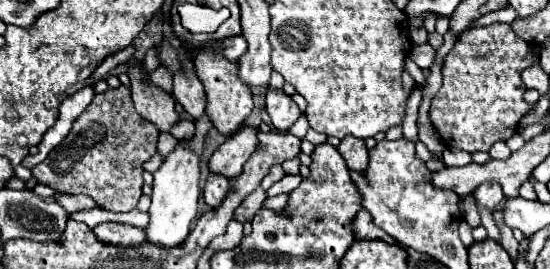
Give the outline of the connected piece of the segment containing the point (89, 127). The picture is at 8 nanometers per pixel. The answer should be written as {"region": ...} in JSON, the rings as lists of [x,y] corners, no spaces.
{"region":[[[128,87],[96,93],[88,109],[76,119],[66,139],[32,169],[38,183],[58,193],[86,195],[108,211],[132,211],[142,195],[142,163],[156,153],[158,131],[144,123],[130,99]]]}

